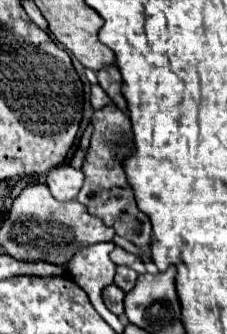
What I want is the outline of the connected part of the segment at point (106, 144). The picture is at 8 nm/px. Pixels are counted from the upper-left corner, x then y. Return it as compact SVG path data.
M106 104L104 108L94 110L92 126L94 132L82 164L82 172L86 178L78 194L78 202L82 202L88 208L88 212L100 218L106 226L112 226L118 236L124 236L136 246L146 248L150 244L150 234L152 234L150 218L144 212L140 212L140 208L136 206L134 192L126 182L126 174L120 162L122 160L120 156L128 156L134 148L130 118L116 104Z

